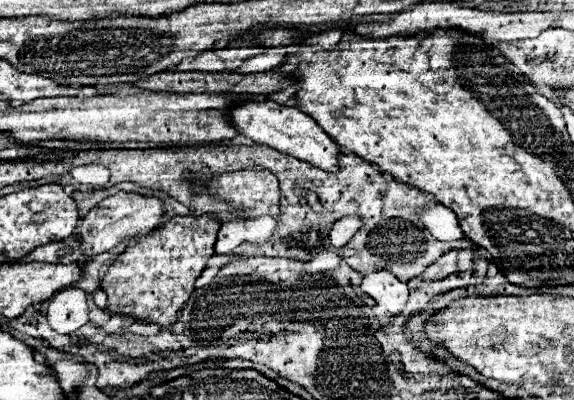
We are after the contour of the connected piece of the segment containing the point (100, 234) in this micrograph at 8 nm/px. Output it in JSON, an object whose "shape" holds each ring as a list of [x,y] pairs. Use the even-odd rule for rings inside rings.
{"shape":[[[118,192],[116,196],[110,196],[100,202],[100,206],[92,208],[82,220],[78,220],[72,236],[68,236],[62,242],[50,242],[46,246],[36,248],[30,256],[24,260],[38,260],[38,262],[58,262],[58,264],[84,264],[88,258],[108,252],[116,244],[128,238],[136,238],[144,232],[154,230],[158,224],[166,222],[168,218],[162,214],[162,202],[154,196],[140,196],[140,194],[128,194],[128,192]]]}

